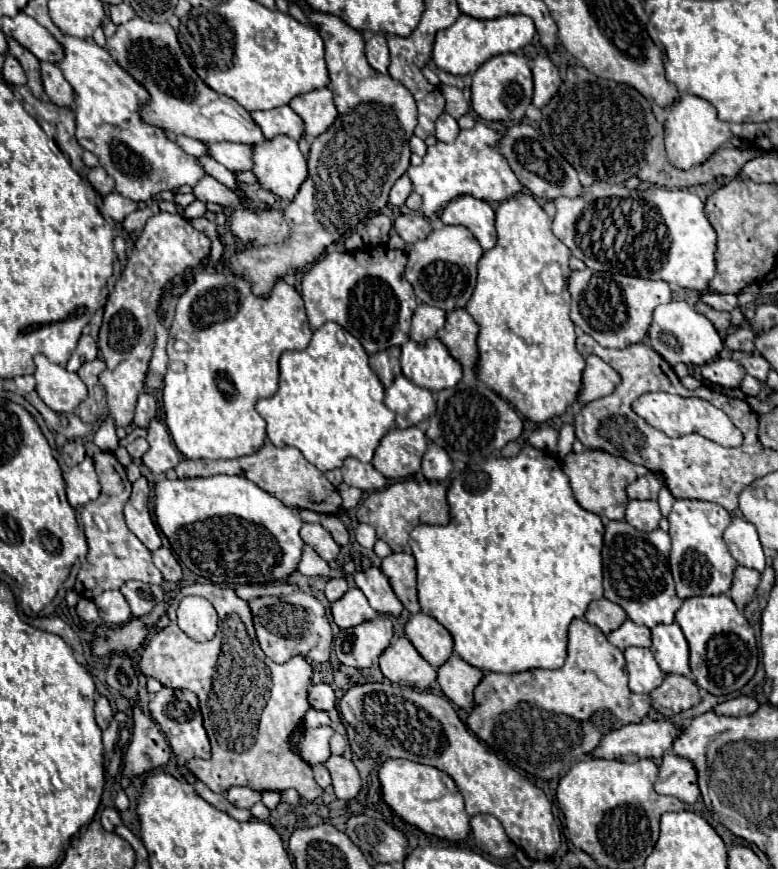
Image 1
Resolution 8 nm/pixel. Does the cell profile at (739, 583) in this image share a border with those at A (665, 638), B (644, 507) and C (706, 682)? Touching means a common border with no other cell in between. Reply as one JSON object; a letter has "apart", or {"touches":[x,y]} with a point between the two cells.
{"A":"apart","B":"apart","C":{"touches":[733,601]}}

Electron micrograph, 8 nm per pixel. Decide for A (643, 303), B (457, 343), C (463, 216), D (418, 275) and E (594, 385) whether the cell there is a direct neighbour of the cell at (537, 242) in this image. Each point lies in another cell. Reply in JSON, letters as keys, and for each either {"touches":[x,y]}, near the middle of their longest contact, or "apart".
{"A":{"touches":[570,299]},"B":{"touches":[476,336]},"C":{"touches":[495,230]},"D":{"touches":[476,280]},"E":{"touches":[581,380]}}

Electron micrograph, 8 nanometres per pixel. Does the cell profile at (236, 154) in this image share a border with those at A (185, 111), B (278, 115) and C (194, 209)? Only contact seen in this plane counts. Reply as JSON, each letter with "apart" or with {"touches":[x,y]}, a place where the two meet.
{"A":{"touches":[231,141]},"B":"apart","C":"apart"}

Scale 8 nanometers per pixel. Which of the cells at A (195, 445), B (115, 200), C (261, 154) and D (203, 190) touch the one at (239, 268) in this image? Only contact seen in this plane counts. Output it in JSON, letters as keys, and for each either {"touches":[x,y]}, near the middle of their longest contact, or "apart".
{"A":{"touches":[251,285]},"B":"apart","C":{"touches":[301,183]},"D":{"touches":[237,207]}}

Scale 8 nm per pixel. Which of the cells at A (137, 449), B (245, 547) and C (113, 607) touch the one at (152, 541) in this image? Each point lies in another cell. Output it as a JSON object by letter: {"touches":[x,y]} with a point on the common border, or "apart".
{"A":"apart","B":{"touches":[159,530]},"C":"apart"}

